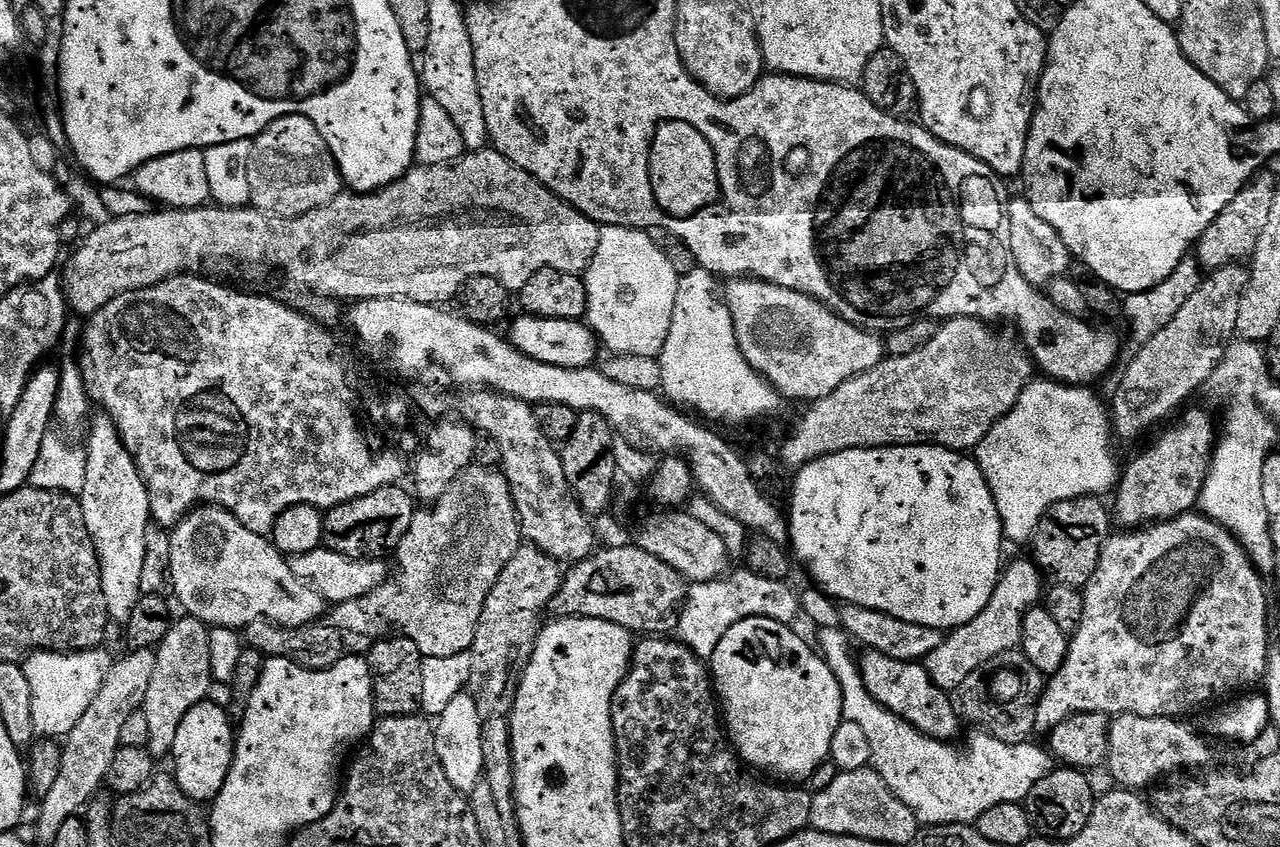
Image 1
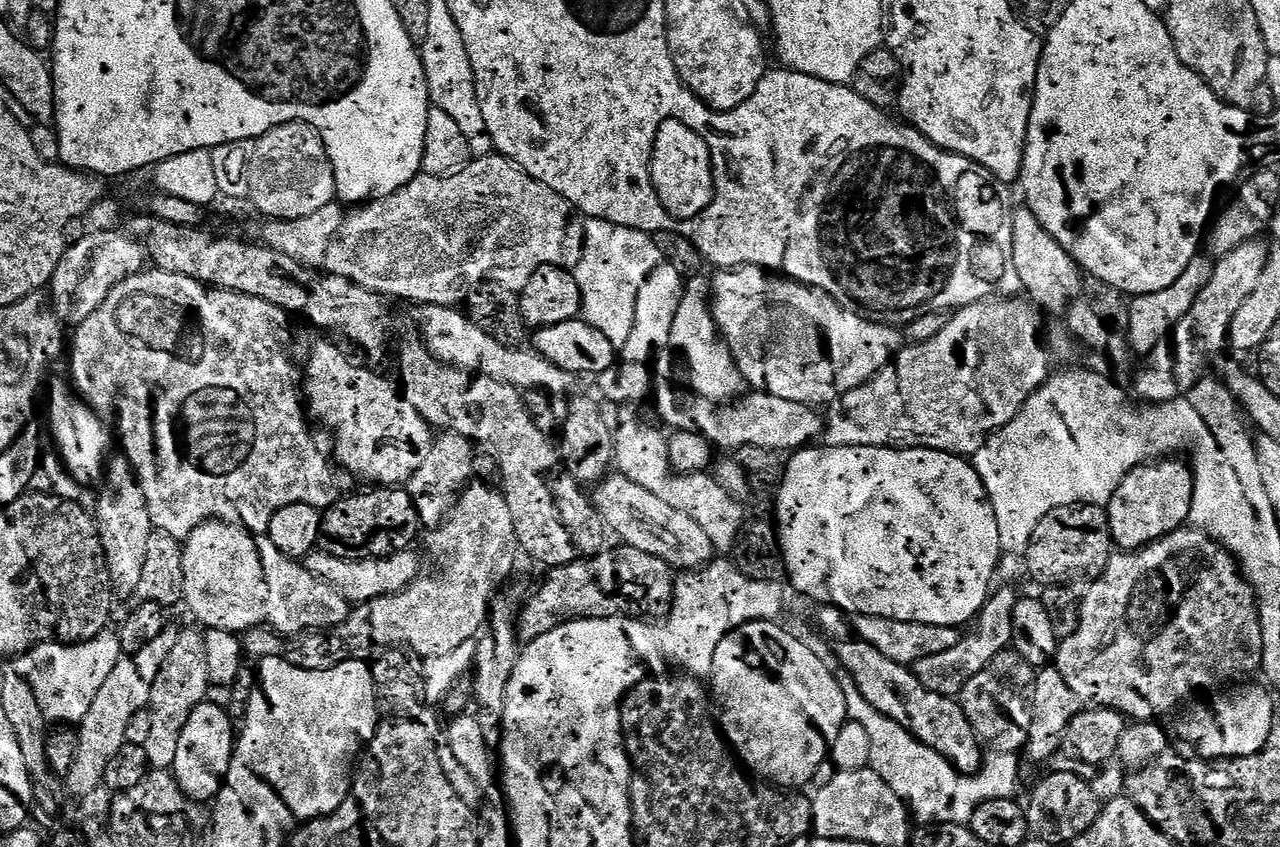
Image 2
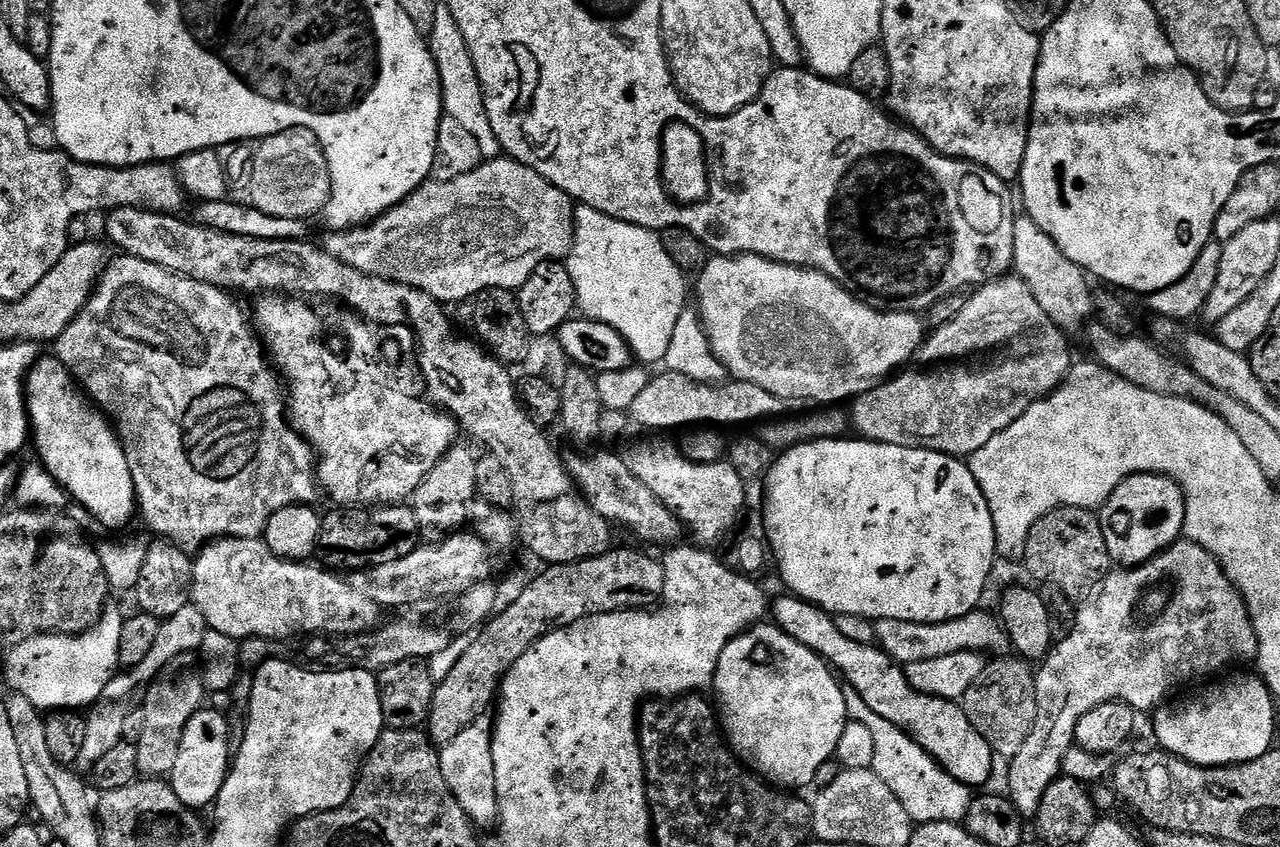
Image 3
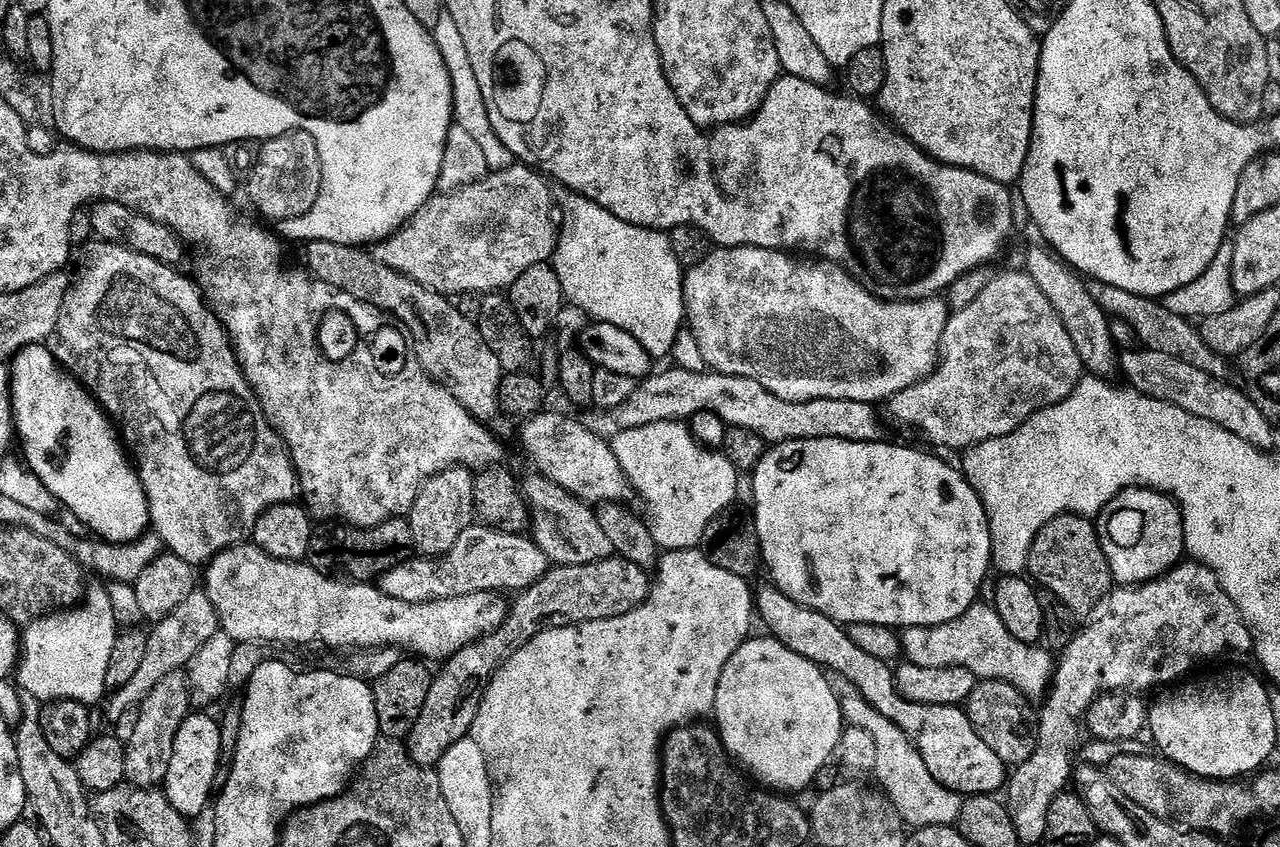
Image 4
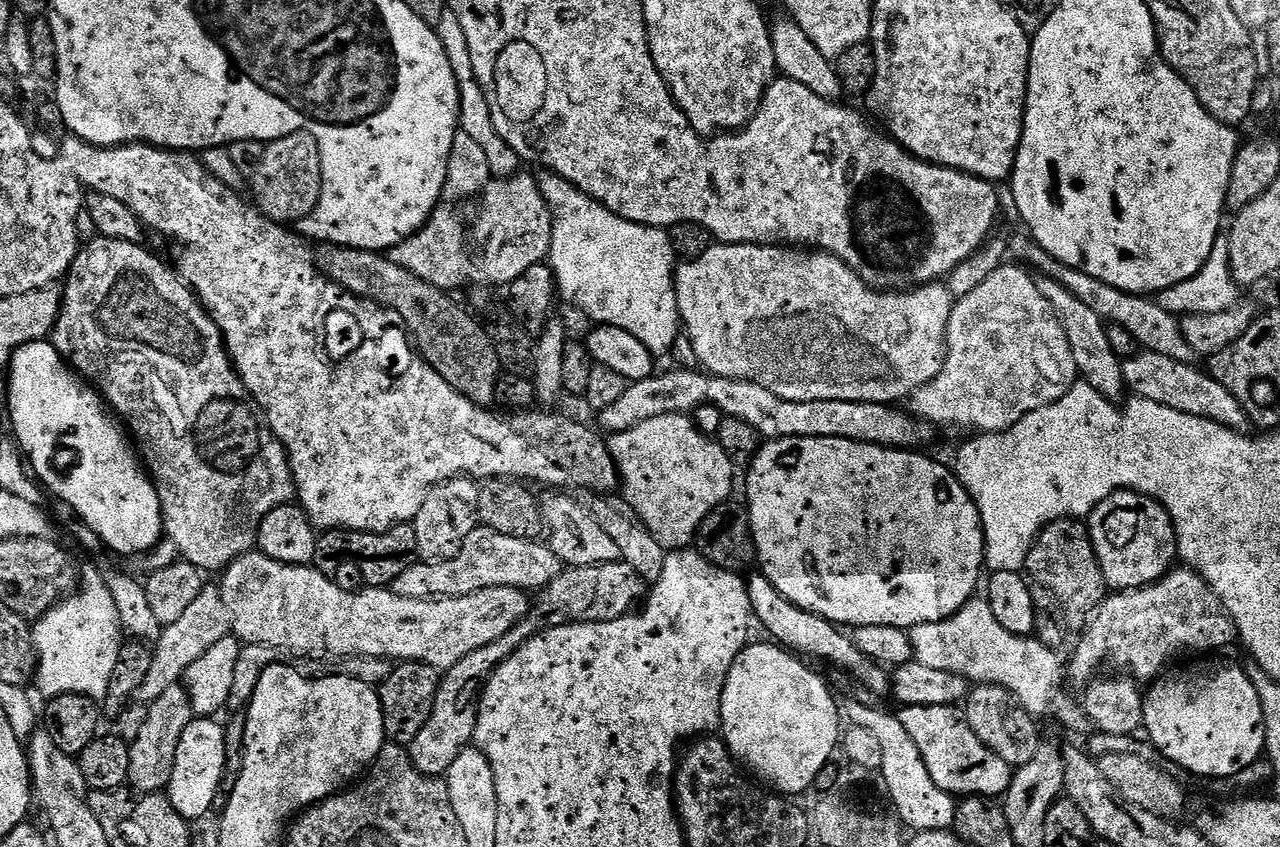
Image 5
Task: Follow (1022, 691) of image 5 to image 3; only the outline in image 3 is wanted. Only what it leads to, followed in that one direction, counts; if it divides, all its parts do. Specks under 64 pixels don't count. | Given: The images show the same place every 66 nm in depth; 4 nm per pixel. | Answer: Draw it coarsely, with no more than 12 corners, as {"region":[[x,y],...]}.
{"region":[[984,610],[950,622],[875,621],[876,644],[905,666],[1009,647]]}

